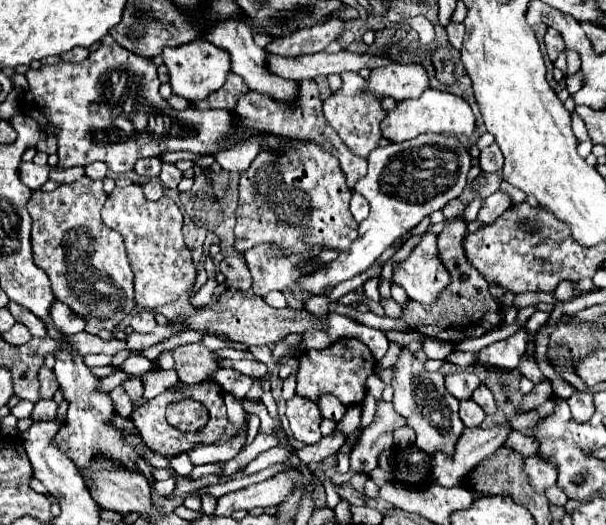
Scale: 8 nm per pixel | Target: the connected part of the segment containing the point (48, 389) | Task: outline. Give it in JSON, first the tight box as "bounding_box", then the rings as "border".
{"bounding_box":[40,367,58,399],"border":[[[50,367],[40,369],[40,397],[42,399],[52,399],[52,395],[58,391],[58,381],[54,379],[54,371]]]}

